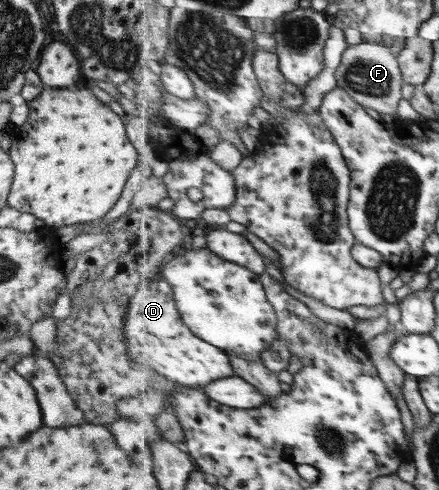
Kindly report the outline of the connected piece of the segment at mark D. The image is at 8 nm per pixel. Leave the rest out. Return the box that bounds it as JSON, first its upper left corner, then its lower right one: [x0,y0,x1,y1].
[123,279,235,387]

